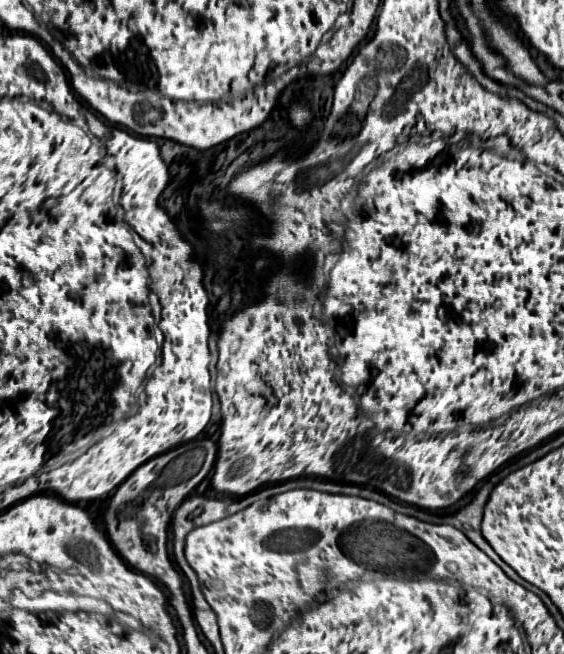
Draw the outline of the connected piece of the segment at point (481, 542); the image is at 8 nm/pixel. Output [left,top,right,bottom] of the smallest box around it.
[444,474,500,564]

